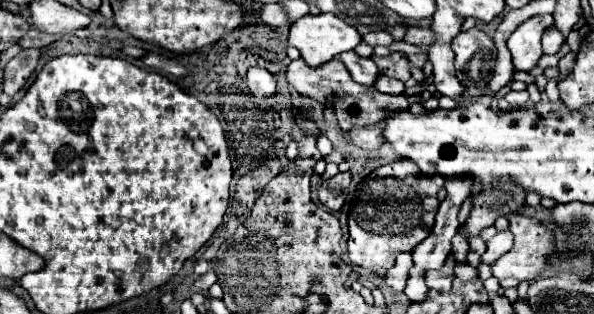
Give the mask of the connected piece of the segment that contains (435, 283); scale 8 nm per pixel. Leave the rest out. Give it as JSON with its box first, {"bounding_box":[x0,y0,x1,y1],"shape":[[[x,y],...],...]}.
{"bounding_box":[427,256,455,292],"shape":[[[449,256],[447,264],[441,270],[429,270],[427,272],[427,286],[431,290],[439,290],[439,292],[449,292],[451,290],[451,282],[453,282],[453,266],[455,266],[455,258]]]}

